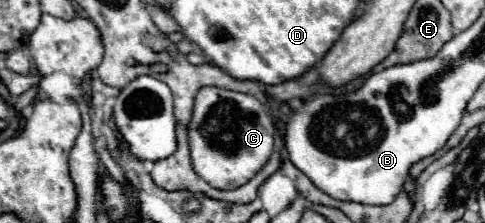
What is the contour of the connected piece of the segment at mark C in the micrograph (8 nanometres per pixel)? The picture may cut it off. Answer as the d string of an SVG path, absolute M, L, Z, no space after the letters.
M206 86L194 98L188 144L194 172L212 188L234 190L268 162L274 150L274 120L268 108L250 94Z

